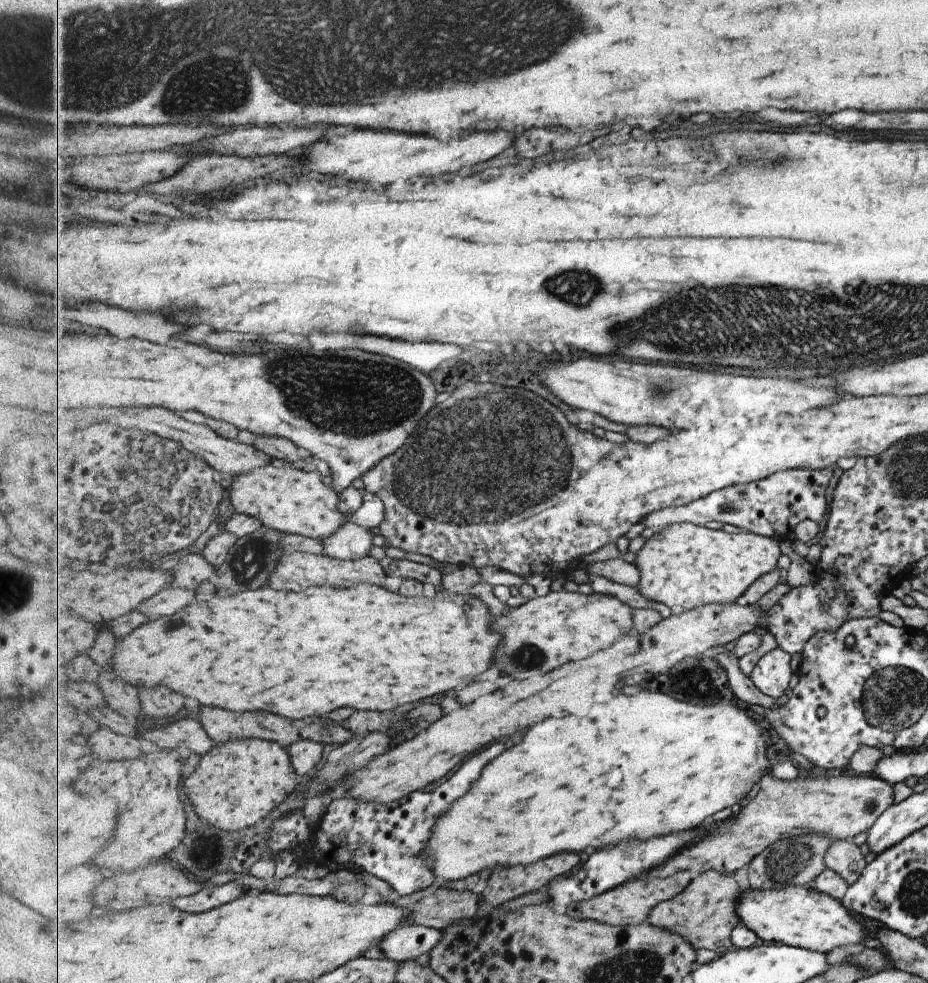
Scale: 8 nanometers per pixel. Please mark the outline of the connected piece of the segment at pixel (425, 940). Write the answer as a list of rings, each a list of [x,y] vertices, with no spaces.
[[[404,925],[400,926],[396,932],[392,932],[390,935],[386,936],[382,942],[380,942],[380,947],[385,951],[385,956],[388,959],[394,961],[410,961],[411,959],[418,959],[423,955],[430,955],[431,953],[442,943],[444,939],[445,932],[433,927],[428,927],[425,925]]]

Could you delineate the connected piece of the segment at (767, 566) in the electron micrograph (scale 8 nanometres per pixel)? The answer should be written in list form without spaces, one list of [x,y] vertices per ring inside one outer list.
[[[679,523],[662,530],[660,534],[650,538],[646,546],[638,553],[636,564],[642,572],[643,578],[639,588],[644,597],[663,603],[668,607],[684,607],[685,611],[692,611],[708,604],[736,603],[748,593],[754,584],[765,575],[778,569],[782,552],[781,541],[757,533],[738,532],[728,534],[724,530],[710,530],[706,526],[693,523]]]

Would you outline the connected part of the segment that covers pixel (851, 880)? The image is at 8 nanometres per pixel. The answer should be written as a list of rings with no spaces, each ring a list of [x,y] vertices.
[[[845,839],[834,840],[824,856],[825,869],[838,874],[849,886],[856,883],[867,866],[860,848]]]

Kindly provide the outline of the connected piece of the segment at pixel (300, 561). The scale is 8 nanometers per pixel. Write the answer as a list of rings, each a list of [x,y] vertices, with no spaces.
[[[292,552],[283,557],[282,563],[278,566],[276,572],[272,576],[272,586],[276,590],[286,590],[286,592],[302,592],[314,586],[334,586],[334,588],[354,588],[360,584],[378,584],[378,586],[386,586],[386,578],[388,572],[382,568],[378,558],[368,556],[363,560],[346,561],[336,559],[329,555],[314,555],[304,552]]]

